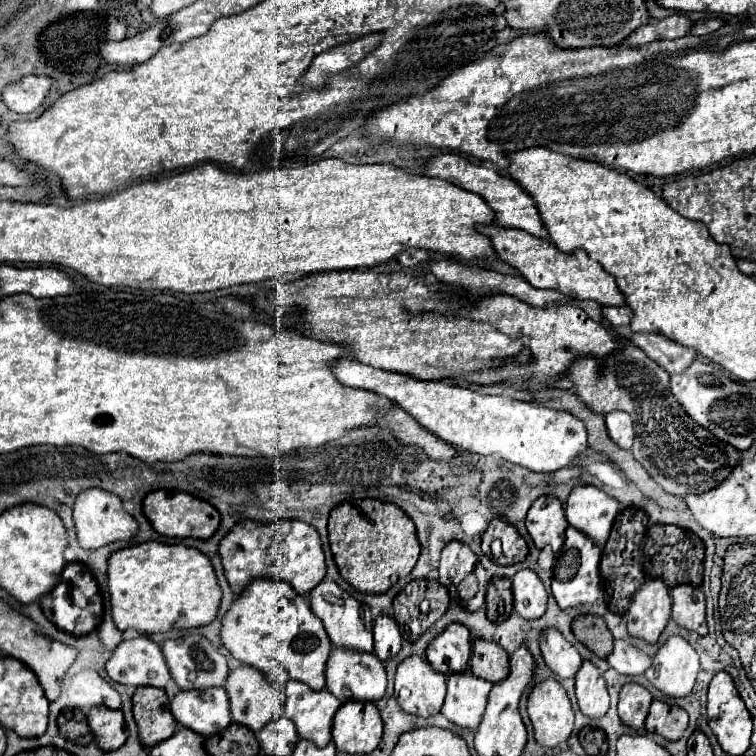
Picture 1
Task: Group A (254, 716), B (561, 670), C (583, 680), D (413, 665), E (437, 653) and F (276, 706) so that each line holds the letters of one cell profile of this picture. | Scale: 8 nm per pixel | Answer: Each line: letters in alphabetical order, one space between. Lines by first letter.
A F
B
C
D
E

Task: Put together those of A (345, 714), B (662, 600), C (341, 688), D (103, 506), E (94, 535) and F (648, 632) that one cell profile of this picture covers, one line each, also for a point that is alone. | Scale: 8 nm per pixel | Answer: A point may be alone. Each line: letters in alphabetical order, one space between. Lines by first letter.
A
B F
C
D E

